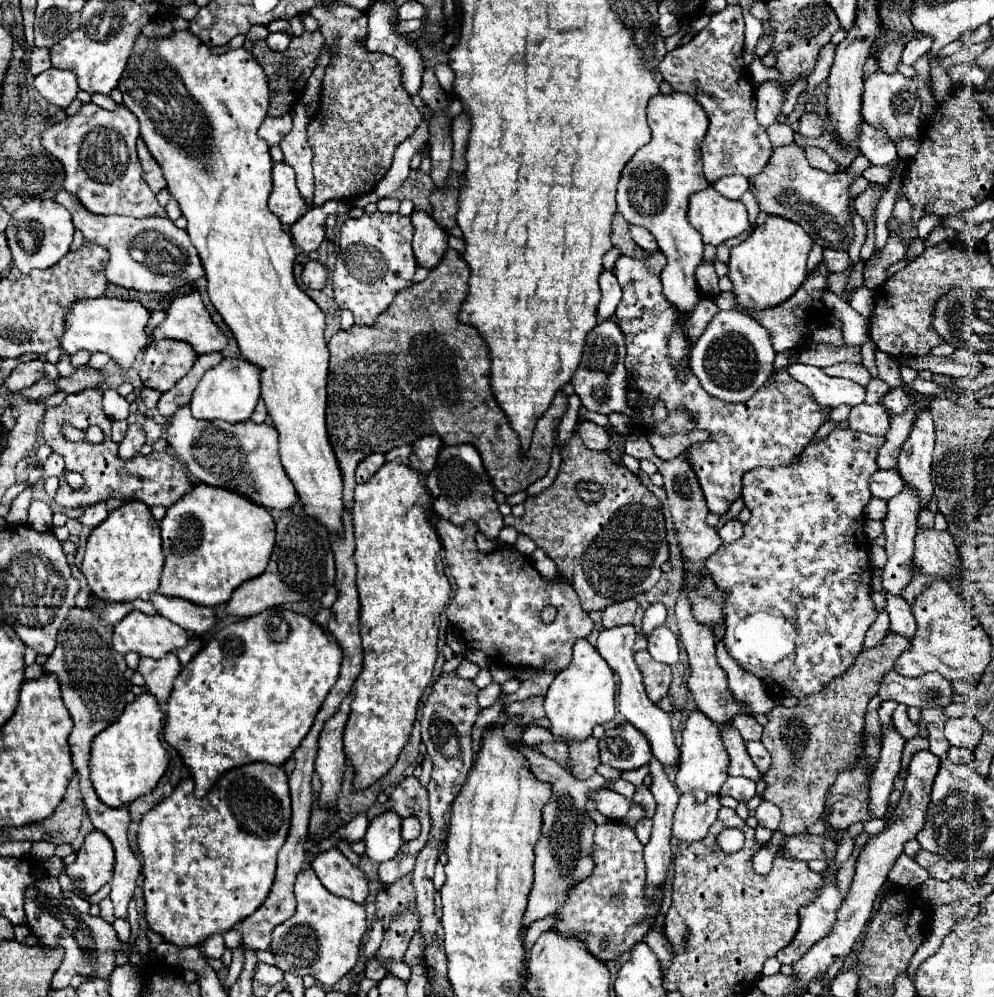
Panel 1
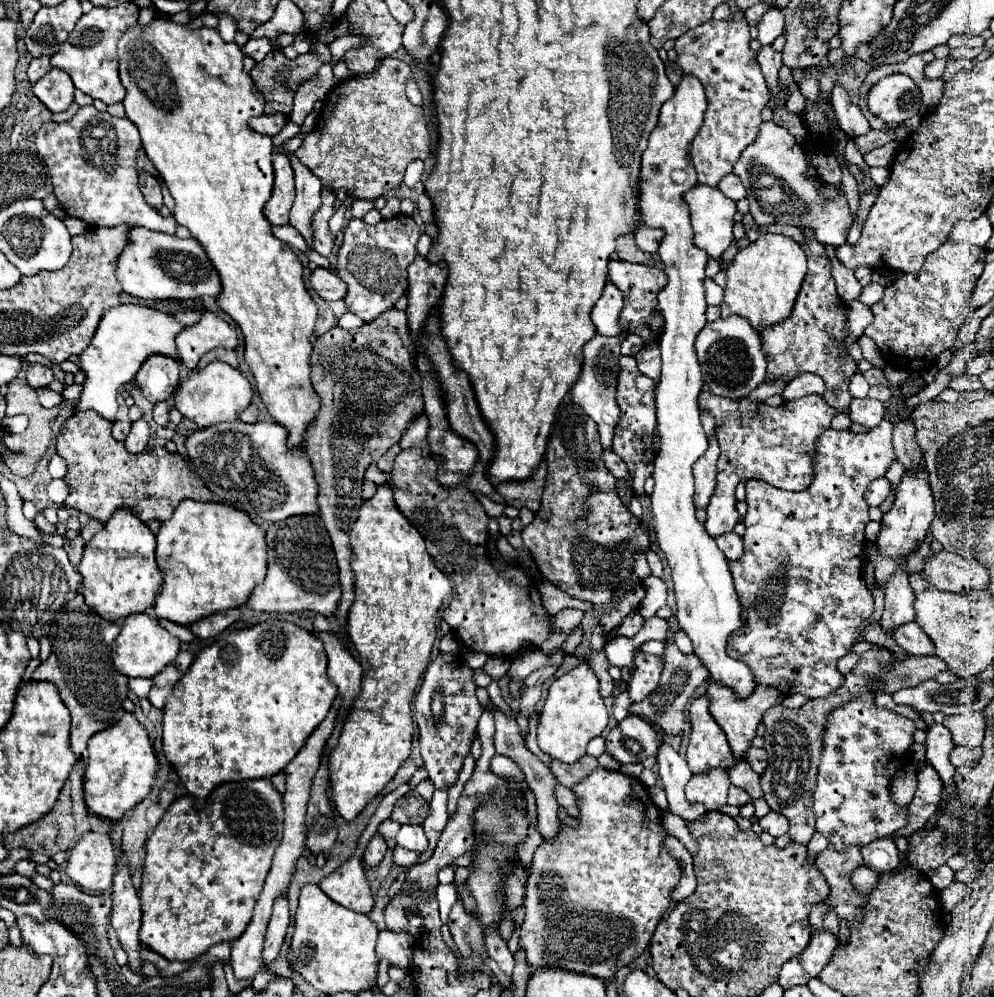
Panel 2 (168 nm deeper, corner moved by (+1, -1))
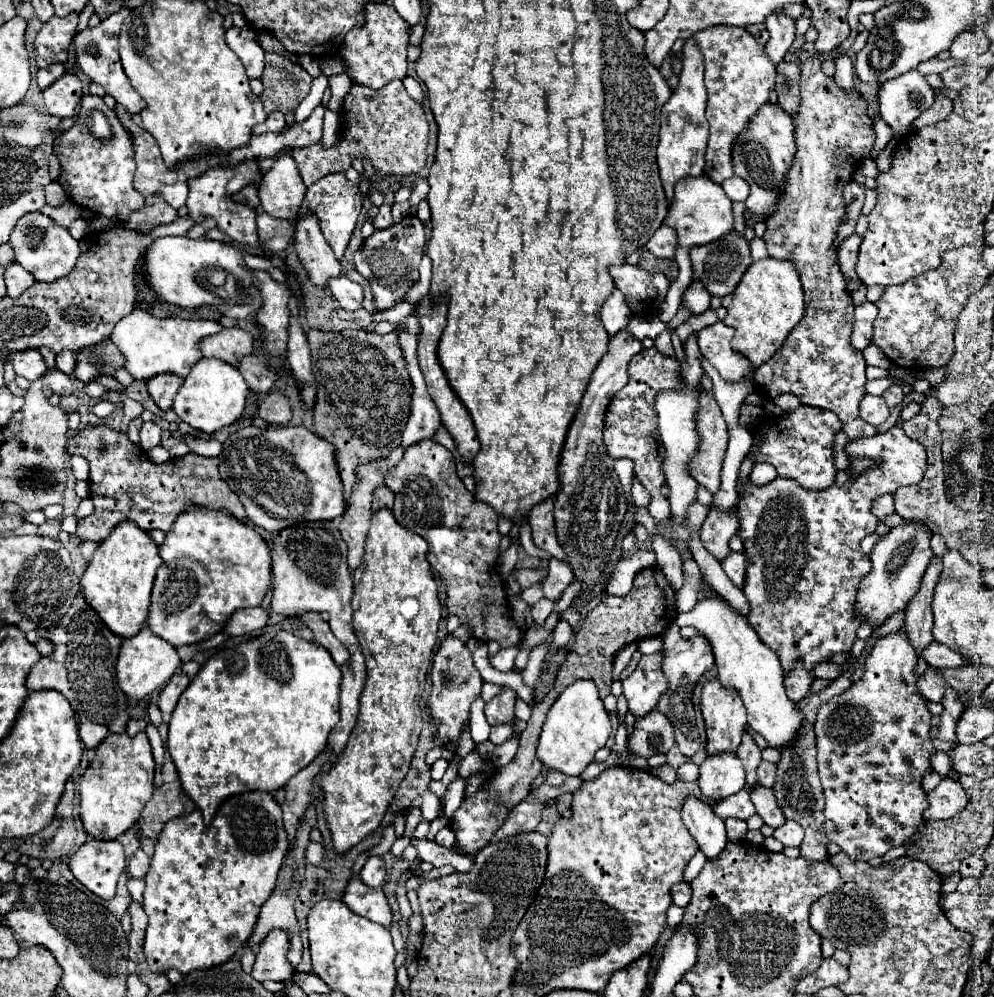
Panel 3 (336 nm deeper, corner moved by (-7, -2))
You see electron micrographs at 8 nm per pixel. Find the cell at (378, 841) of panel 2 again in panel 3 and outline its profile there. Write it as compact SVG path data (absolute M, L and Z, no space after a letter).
M370 856L360 870L360 878L370 888L382 888L386 882L386 864L382 856Z

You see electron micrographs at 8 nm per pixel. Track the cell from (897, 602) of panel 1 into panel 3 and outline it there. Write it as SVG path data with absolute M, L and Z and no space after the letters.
M934 640L934 644L930 644L928 648L924 648L922 658L924 658L930 666L934 666L934 668L946 668L946 666L956 668L956 666L968 664L968 660L964 660L958 652L946 648L944 644L940 644L940 642L936 642L936 640Z

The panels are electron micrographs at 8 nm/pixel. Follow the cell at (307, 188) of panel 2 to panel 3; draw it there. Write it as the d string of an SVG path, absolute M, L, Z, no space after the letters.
M308 212L298 218L294 246L296 246L298 258L302 260L304 268L310 274L312 284L316 284L318 288L326 288L328 278L340 276L342 266L336 260L328 242L324 240L314 212Z

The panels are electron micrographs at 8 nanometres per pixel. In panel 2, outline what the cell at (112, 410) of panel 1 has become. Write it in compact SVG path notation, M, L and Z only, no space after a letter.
M120 305L104 313L100 327L96 329L96 335L92 337L92 343L88 349L80 355L82 369L87 374L82 397L78 399L76 411L92 409L100 413L104 419L114 421L114 415L118 411L116 395L121 384L134 379L140 369L140 365L152 357L152 355L164 355L180 361L180 355L176 351L176 335L184 331L184 325L174 319L174 315L140 307L140 305Z

